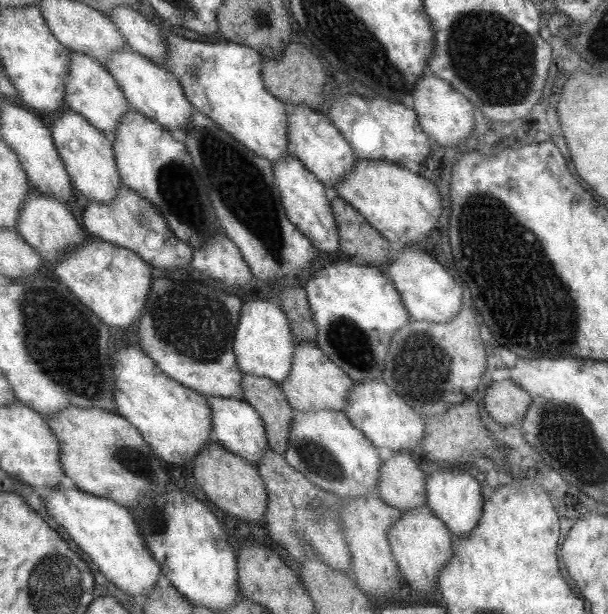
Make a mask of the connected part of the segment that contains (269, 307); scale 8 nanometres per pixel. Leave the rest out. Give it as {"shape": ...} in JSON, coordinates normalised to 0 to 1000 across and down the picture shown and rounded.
{"shape":[[[418,487],[398,500],[398,518],[387,549],[387,577],[403,611],[451,617],[464,627],[485,596],[487,552],[464,500],[451,490]]]}

